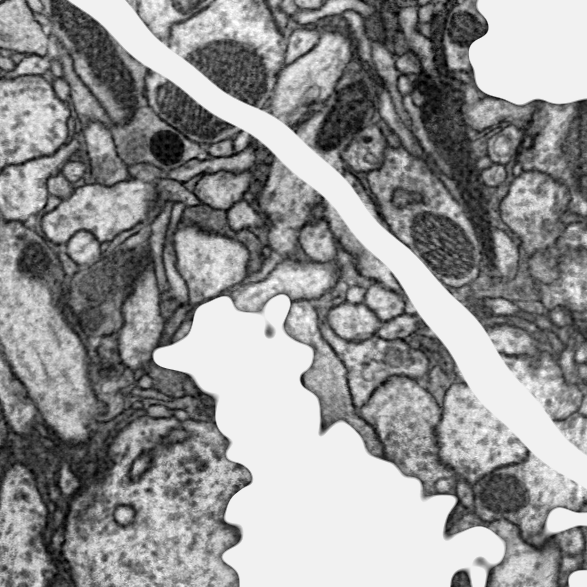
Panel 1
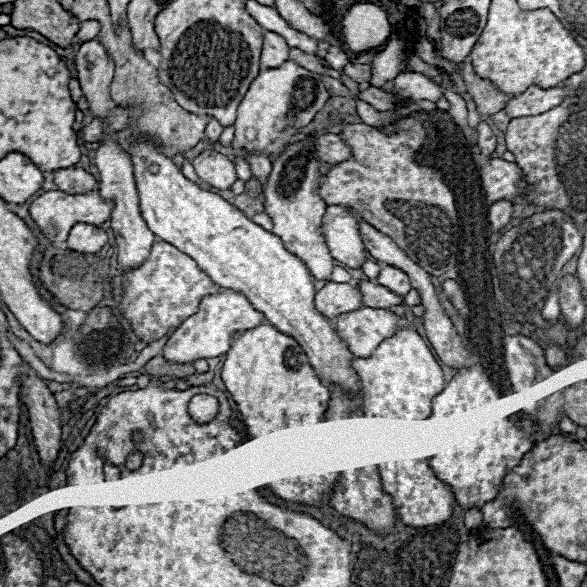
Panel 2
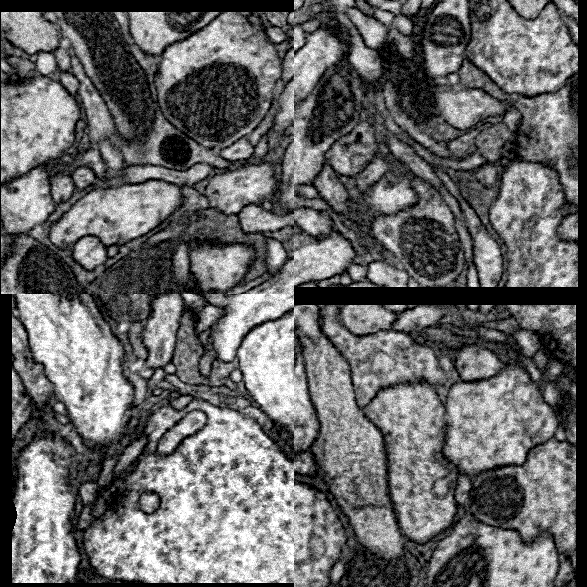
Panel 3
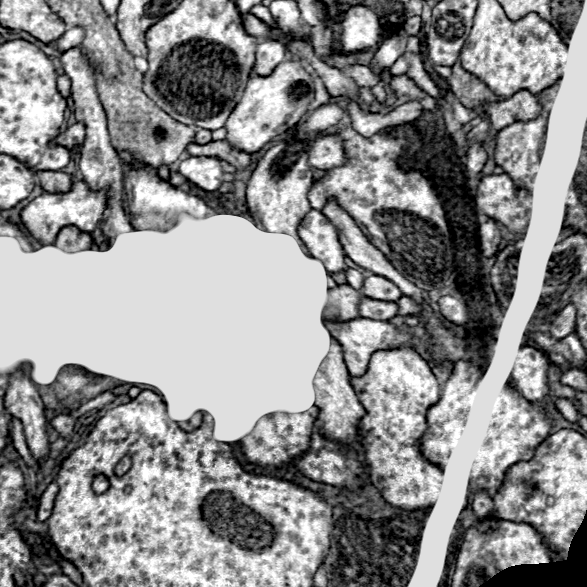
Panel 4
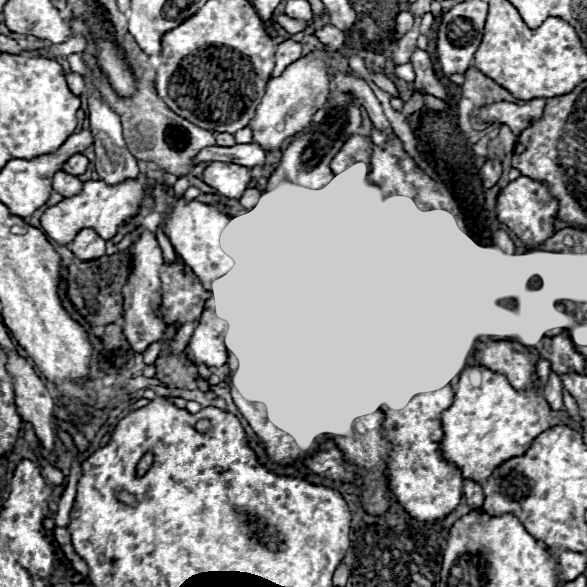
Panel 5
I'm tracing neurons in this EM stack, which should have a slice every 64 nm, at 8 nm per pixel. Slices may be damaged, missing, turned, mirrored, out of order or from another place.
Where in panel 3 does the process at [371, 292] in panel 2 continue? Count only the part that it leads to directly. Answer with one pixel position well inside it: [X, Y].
[424, 316]

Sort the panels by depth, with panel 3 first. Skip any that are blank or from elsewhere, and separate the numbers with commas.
3, 1, 5, 4, 2

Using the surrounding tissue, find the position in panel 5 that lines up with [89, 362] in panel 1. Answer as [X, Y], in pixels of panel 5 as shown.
[100, 351]

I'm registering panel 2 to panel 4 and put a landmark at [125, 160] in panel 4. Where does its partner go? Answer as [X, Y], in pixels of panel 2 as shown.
[140, 156]

